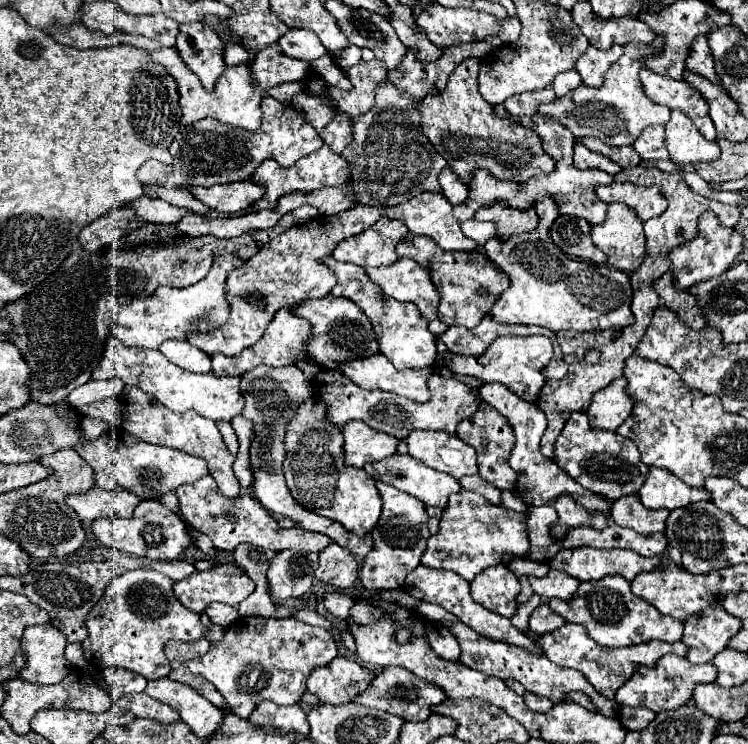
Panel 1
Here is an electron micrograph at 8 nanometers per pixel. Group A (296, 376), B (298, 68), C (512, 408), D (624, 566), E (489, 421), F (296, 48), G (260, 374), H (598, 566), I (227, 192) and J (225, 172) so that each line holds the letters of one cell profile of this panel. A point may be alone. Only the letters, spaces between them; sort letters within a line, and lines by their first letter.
A G
B
C
D H
E
F
I
J

